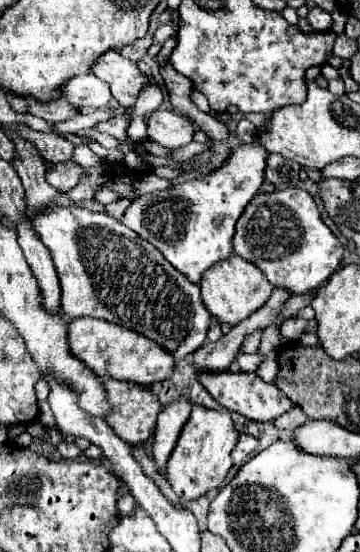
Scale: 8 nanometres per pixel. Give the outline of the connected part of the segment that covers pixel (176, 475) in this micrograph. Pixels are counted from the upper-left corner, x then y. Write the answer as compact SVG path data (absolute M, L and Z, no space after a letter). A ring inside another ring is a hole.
M192 406L192 414L188 422L184 424L178 442L168 458L168 466L164 470L166 480L170 482L172 490L180 496L182 502L190 502L200 498L212 488L218 488L224 478L228 476L228 470L232 468L230 452L234 450L238 442L238 432L234 428L234 422L230 414L214 412L204 406Z

